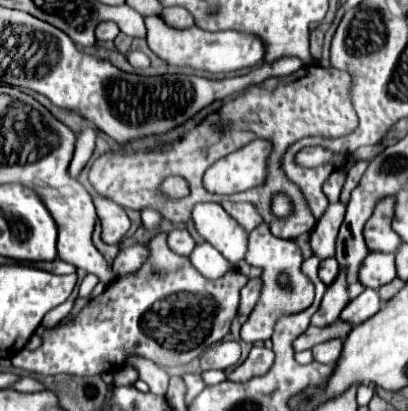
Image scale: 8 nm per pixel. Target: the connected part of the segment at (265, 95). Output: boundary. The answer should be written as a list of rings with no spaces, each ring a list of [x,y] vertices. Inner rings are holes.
[[[307,66],[301,68],[295,74],[289,76],[277,76],[267,78],[259,84],[247,86],[243,92],[239,92],[237,98],[225,102],[217,112],[211,112],[199,126],[189,130],[183,140],[179,140],[179,146],[163,146],[159,150],[137,150],[133,154],[121,154],[121,152],[105,152],[101,154],[89,170],[89,182],[97,192],[103,196],[117,200],[121,206],[129,210],[141,212],[143,208],[151,206],[155,202],[155,192],[161,180],[169,174],[183,176],[191,186],[191,196],[185,198],[185,222],[191,218],[191,208],[197,202],[211,202],[215,194],[209,194],[201,186],[203,172],[207,166],[217,162],[219,158],[243,148],[255,138],[263,140],[277,140],[273,150],[273,162],[269,168],[269,176],[263,186],[257,186],[247,192],[239,192],[233,196],[227,196],[227,202],[251,202],[257,206],[261,218],[269,224],[274,236],[282,239],[294,239],[305,232],[311,232],[317,224],[317,220],[311,216],[309,204],[299,190],[297,184],[293,184],[283,168],[281,158],[287,152],[291,144],[295,144],[301,138],[307,136],[323,136],[323,138],[341,138],[351,134],[357,128],[357,114],[349,102],[349,84],[351,78],[347,72],[335,70],[335,68],[321,68],[321,66]],[[275,192],[287,192],[293,196],[295,214],[289,218],[278,219],[273,216],[271,210],[271,196]]]

